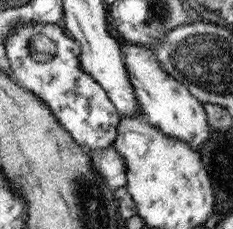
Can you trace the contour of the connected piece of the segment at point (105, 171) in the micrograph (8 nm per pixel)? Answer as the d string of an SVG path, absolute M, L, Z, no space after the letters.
M117 149L91 150L90 154L95 170L103 175L103 179L107 179L107 185L118 189L127 184L125 158Z

